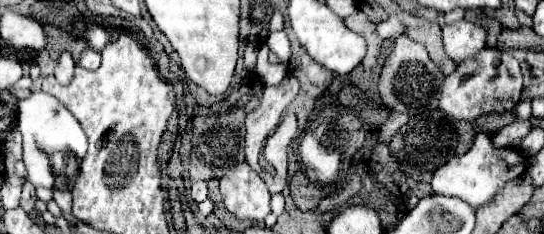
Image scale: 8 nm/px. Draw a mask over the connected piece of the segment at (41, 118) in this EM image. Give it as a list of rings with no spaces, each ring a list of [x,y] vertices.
[[[34,89],[28,99],[22,99],[18,103],[18,131],[22,133],[22,145],[24,145],[24,155],[22,161],[26,165],[26,179],[34,187],[52,187],[54,185],[54,173],[50,169],[50,157],[56,151],[68,151],[82,159],[88,151],[88,139],[74,119],[70,111],[56,99],[50,97],[48,93]]]

